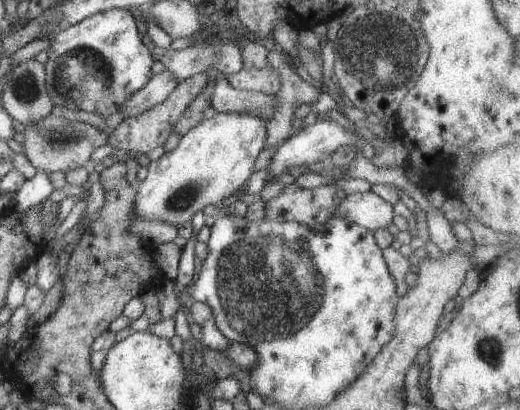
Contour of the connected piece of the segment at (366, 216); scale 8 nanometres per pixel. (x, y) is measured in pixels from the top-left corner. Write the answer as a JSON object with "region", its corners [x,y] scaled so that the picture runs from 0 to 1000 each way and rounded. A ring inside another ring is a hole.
{"region":[[[710,466],[663,478],[638,529],[719,566],[740,559],[756,527],[754,498]]]}

